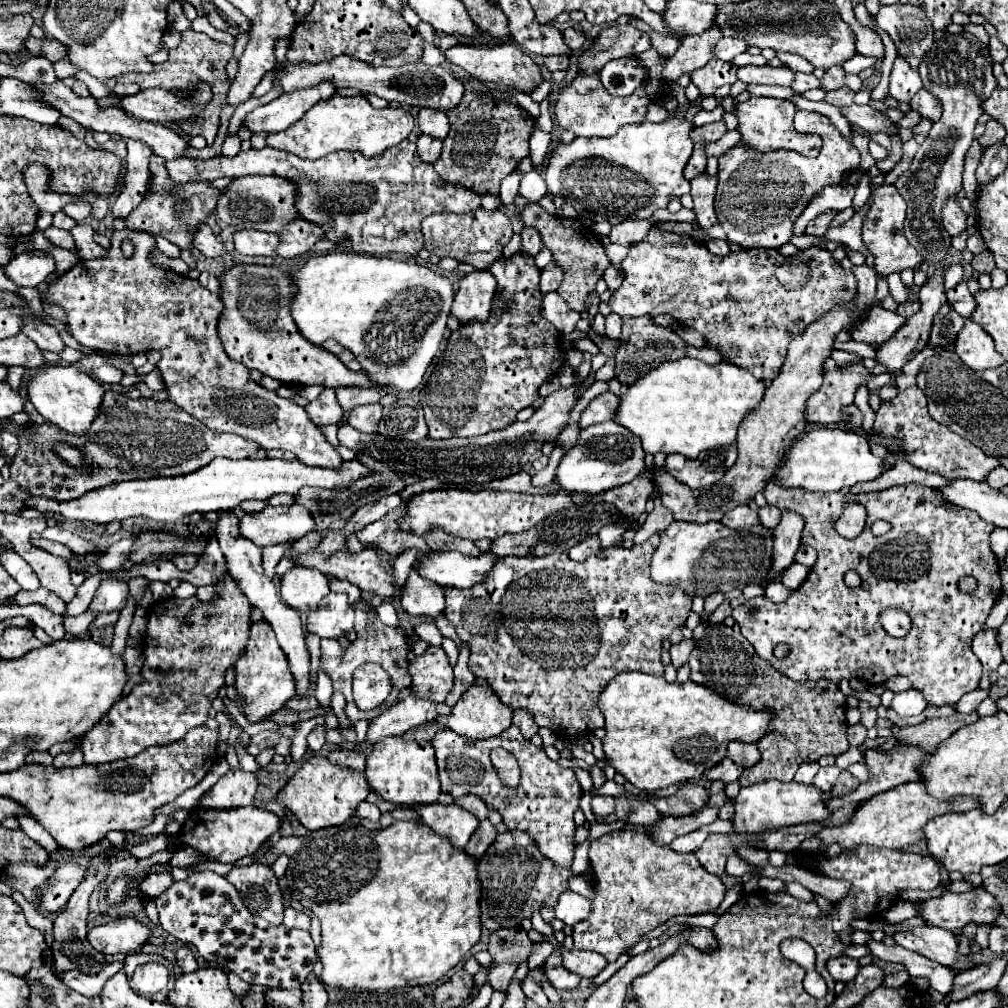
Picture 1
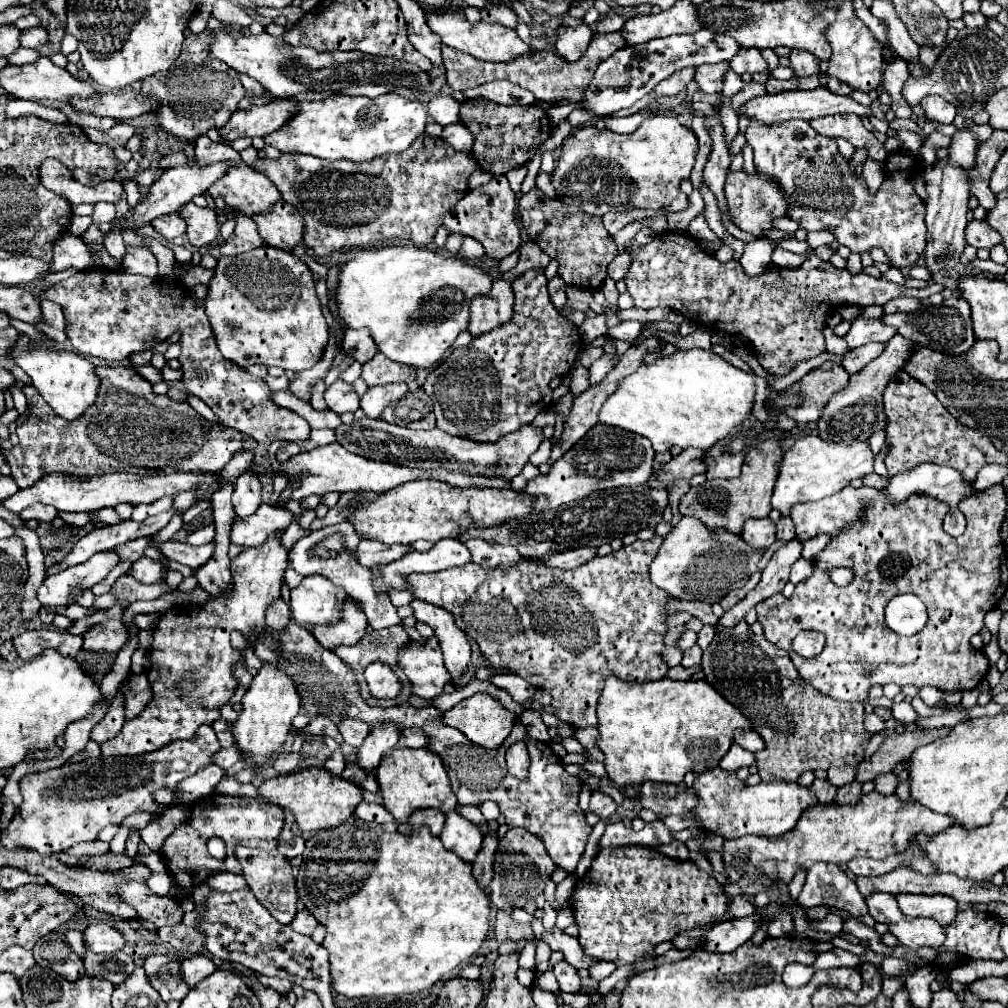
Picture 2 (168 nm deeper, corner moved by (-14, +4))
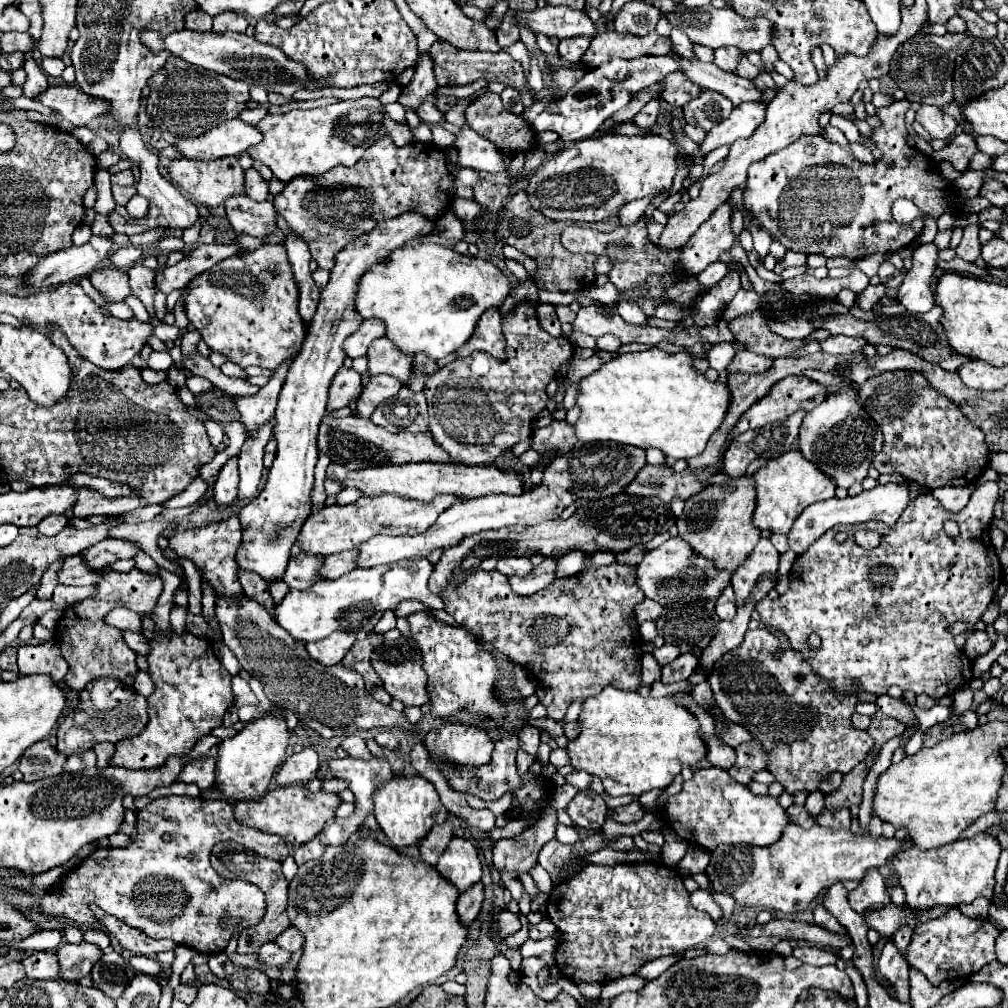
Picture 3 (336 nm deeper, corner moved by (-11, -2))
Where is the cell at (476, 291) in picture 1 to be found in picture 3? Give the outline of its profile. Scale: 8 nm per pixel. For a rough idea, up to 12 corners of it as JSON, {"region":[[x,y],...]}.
{"region":[[492,307],[480,317],[472,337],[454,355],[474,351],[506,357],[500,313]]}

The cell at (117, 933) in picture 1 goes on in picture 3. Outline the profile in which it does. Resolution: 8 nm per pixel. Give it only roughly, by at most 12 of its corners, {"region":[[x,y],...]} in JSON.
{"region":[[62,943],[56,949],[60,977],[78,983],[102,951],[92,943]]}

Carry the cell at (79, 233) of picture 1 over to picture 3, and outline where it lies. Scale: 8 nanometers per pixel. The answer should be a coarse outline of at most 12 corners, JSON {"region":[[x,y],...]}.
{"region":[[136,263],[130,289],[154,319],[154,271]]}

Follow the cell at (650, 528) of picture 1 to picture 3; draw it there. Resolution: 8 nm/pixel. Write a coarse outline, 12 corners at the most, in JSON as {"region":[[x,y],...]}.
{"region":[[642,544],[617,554],[620,565],[638,565],[644,557]]}

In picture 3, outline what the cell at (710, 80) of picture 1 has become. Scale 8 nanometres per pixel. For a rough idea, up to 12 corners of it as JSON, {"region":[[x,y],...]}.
{"region":[[680,71],[664,77],[660,99],[674,109],[700,93]]}

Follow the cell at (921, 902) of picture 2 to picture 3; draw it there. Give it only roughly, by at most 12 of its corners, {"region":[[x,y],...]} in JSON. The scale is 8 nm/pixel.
{"region":[[886,905],[864,913],[866,925],[894,935],[904,923],[916,925],[916,911]]}

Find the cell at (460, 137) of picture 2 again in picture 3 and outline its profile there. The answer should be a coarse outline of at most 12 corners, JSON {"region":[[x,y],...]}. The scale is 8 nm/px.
{"region":[[470,127],[456,135],[462,167],[506,171],[510,157]]}

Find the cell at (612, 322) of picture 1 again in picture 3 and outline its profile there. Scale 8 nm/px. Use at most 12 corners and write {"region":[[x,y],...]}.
{"region":[[614,335],[596,339],[600,351],[618,351],[622,343]]}

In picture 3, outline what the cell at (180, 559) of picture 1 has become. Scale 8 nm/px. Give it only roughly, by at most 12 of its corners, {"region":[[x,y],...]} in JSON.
{"region":[[104,539],[86,549],[92,569],[110,561],[132,559],[138,547],[130,541]]}

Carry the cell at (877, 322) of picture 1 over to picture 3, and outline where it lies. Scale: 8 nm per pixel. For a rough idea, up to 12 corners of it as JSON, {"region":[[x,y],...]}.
{"region":[[834,335],[818,341],[824,353],[846,355],[866,345],[860,337]]}

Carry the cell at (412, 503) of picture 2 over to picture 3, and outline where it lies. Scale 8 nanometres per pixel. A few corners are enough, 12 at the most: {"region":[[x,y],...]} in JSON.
{"region":[[390,493],[310,513],[308,555],[356,549],[374,535],[416,535],[460,499],[430,505]]}

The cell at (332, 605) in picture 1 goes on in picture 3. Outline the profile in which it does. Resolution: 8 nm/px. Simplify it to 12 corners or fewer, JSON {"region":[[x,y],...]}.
{"region":[[332,633],[306,643],[310,657],[336,665],[354,645],[352,633]]}

